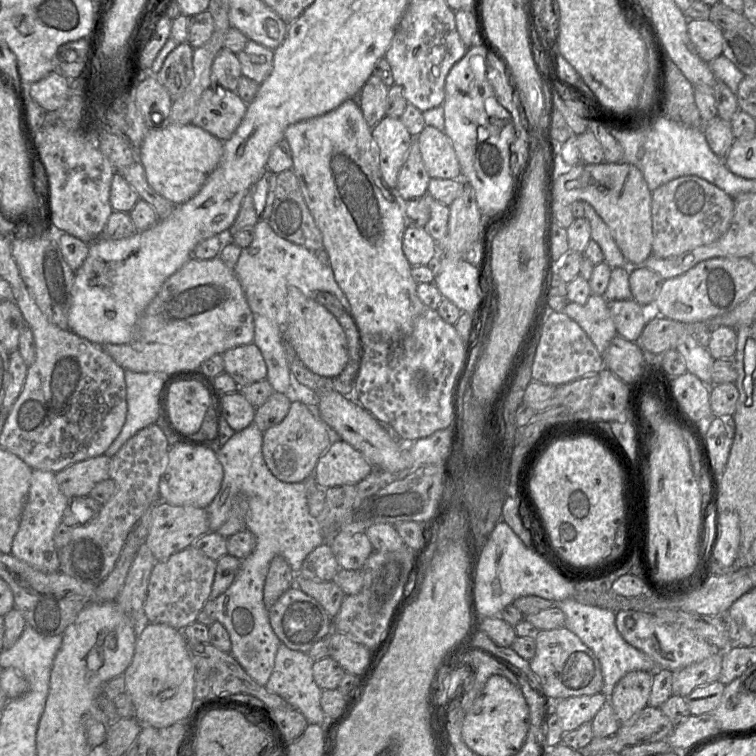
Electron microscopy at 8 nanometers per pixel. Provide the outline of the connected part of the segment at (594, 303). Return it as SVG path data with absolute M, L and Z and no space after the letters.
M591 294L584 305L567 302L563 312L575 321L602 355L617 335L609 303L603 295Z

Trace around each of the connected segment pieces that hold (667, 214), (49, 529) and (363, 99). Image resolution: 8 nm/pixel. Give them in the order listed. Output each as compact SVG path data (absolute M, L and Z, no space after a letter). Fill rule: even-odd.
M698 176L675 178L655 189L651 196L652 256L666 259L711 244L729 229L734 199Z
M32 470L27 499L10 553L37 570L48 573L59 571L59 550L54 544L53 537L57 526L62 522L68 502L69 499L57 485L54 472Z
M372 74L357 96L363 116L372 128L386 115L388 89L380 77Z

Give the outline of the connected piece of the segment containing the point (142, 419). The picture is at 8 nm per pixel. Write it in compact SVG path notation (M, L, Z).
M125 370L127 414L125 423L104 455L112 458L141 429L155 424L163 388L162 373Z

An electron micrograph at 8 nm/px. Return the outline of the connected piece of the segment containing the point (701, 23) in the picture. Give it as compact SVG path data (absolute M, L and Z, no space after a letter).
M689 19L688 35L696 53L711 62L723 52L723 30L710 19Z

